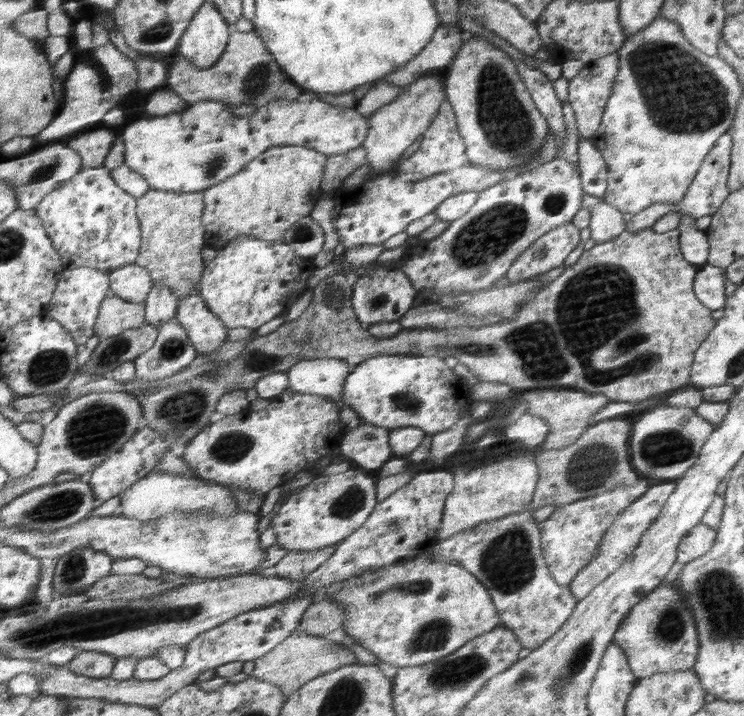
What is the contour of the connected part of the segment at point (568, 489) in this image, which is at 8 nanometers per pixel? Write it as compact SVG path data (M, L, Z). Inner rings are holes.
M626 418L604 419L588 426L575 443L561 450L536 454L539 480L538 486L535 487L535 496L531 500L534 510L546 505L558 508L620 485L634 485L638 474L634 472L628 460L628 436L630 424L626 424Z

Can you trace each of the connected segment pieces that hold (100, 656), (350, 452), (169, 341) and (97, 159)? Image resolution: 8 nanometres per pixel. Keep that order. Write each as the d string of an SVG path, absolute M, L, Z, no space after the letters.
M85 651L62 667L77 675L102 679L110 676L116 662L114 658L109 653Z
M361 420L358 427L344 435L340 456L356 462L362 470L378 471L393 458L388 444L390 429Z
M168 321L159 327L158 338L155 340L152 348L133 360L135 377L145 381L163 380L184 370L197 356L196 347L192 344L186 329L178 323L172 324L172 322Z
M98 125L72 136L68 146L82 157L84 168L98 168L106 162L107 154L112 150L116 137L118 135L115 132Z

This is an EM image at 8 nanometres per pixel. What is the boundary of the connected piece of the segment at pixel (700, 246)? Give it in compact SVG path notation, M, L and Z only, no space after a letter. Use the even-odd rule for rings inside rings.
M679 214L679 216L681 216L681 222L676 229L681 233L681 253L684 259L693 265L702 267L707 263L710 255L710 241L706 232L696 228L696 219L692 219L689 215Z

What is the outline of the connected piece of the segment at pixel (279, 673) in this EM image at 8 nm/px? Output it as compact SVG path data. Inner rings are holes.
M293 634L286 640L282 640L280 644L276 644L270 652L254 660L255 668L251 676L276 685L287 698L295 691L298 691L300 687L303 687L304 684L311 683L318 676L354 664L356 661L357 657L354 653L342 651L342 646L338 646L338 644L334 646L333 639L306 634Z

